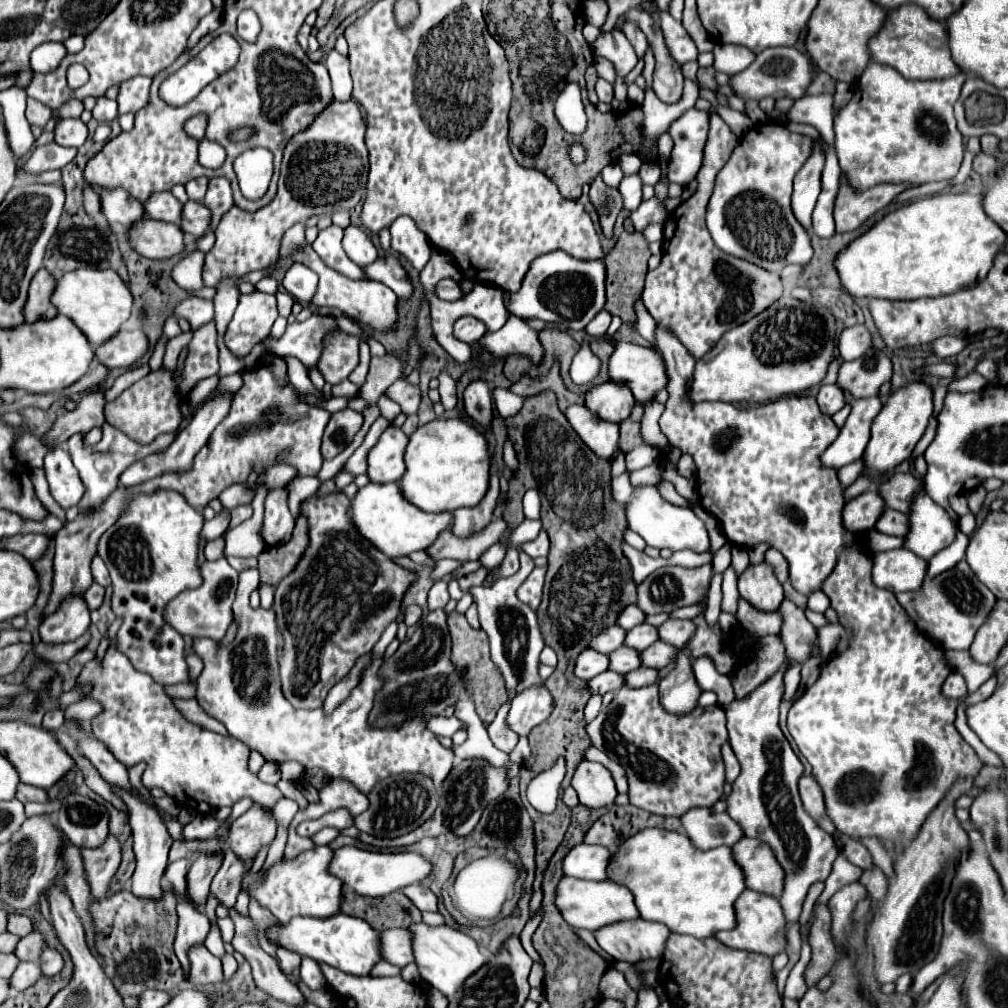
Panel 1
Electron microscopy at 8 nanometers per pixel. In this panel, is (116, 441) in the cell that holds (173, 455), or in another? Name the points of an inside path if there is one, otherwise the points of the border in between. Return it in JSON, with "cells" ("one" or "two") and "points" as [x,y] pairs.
{"cells":"two","points":[[120,484],[120,476],[134,462],[138,462],[138,460],[142,460],[142,458],[150,454],[163,452],[176,440],[179,434]]}

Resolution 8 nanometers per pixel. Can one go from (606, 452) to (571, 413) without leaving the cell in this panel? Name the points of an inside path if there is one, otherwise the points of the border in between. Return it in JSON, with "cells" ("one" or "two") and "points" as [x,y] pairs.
{"cells":"one","points":[[585,434]]}

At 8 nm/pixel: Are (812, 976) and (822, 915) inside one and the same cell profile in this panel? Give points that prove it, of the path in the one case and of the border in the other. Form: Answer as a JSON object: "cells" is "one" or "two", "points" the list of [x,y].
{"cells":"one","points":[[817,946]]}

